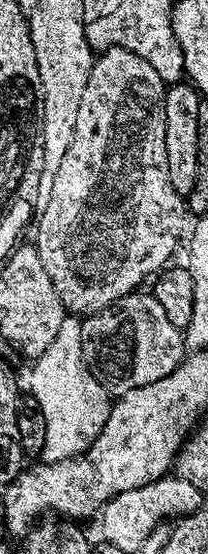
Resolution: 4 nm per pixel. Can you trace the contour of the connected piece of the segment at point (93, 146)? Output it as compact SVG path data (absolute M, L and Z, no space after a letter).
M105 49L92 62L89 82L83 92L82 101L78 108L78 119L74 126L74 137L66 155L59 164L58 173L54 175L54 185L50 203L46 209L38 213L36 238L34 244L38 255L42 259L42 267L46 267L46 275L50 275L50 283L54 283L54 291L58 291L58 299L63 303L65 310L72 315L91 315L104 309L110 303L122 299L127 293L139 290L144 280L147 282L153 275L159 274L169 264L172 252L180 241L180 232L184 229L184 215L186 216L185 198L174 191L170 184L170 167L166 167L166 107L164 95L166 82L160 78L158 71L146 63L138 55L125 49Z

